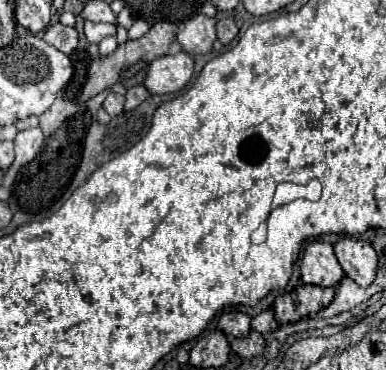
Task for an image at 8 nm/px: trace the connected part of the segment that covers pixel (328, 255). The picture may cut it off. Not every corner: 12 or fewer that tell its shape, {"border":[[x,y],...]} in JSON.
{"border":[[313,241],[301,259],[303,283],[335,287],[343,279],[333,245]]}

